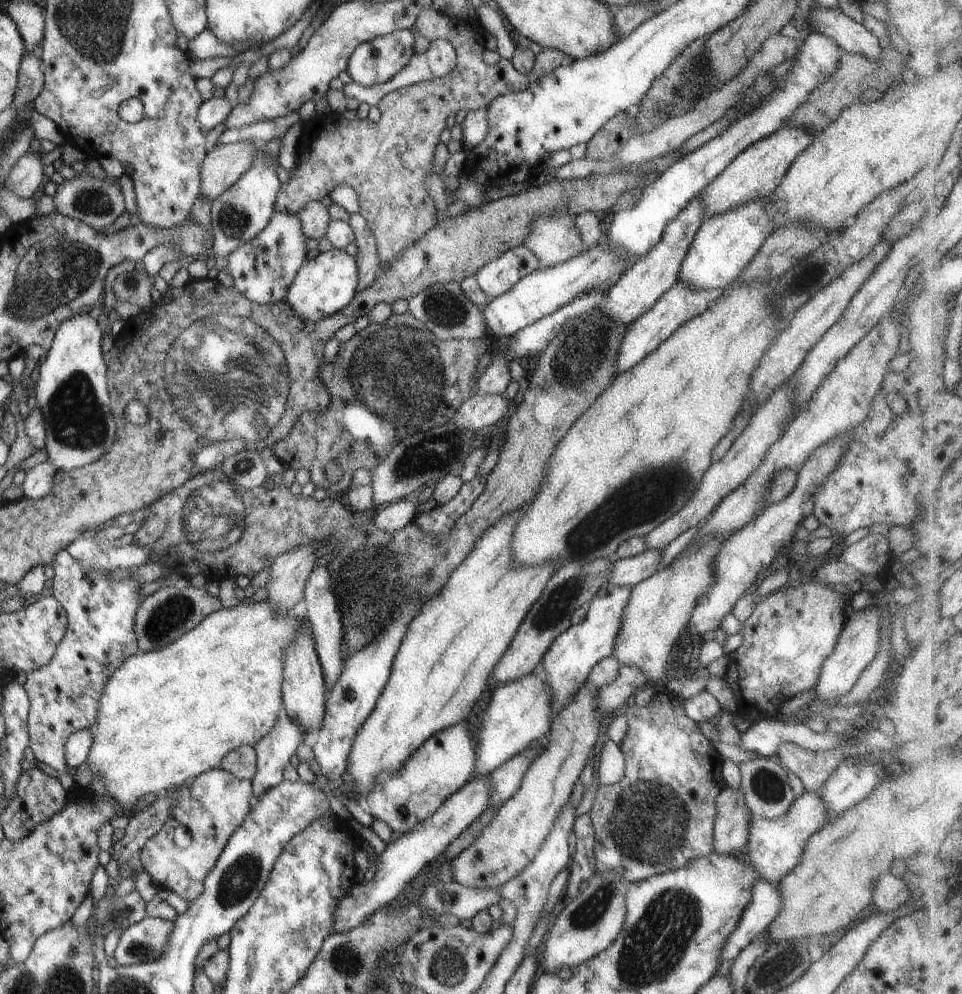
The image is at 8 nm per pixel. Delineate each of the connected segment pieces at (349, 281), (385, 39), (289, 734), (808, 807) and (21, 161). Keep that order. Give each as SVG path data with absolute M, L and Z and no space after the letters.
M335 248L320 253L298 269L285 300L302 321L315 323L345 307L356 294L357 286L357 260L345 250Z
M396 29L390 34L374 37L372 40L359 44L349 58L346 71L354 82L362 86L377 85L389 81L395 74L398 74L414 54L412 30Z
M283 708L274 728L254 746L257 771L253 776L253 799L262 796L270 787L284 781L283 772L290 757L304 740L301 728Z
M821 790L804 791L784 816L774 820L753 816L745 851L748 853L748 861L755 866L755 871L759 872L759 880L778 883L798 866L809 838L829 820L827 806L822 802L821 794Z
M41 153L36 155L22 155L10 169L5 180L5 188L16 196L29 199L41 192L44 174L44 165L41 162Z

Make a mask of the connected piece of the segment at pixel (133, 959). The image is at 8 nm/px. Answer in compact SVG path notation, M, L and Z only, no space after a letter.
M146 916L121 932L113 957L124 966L156 960L167 947L174 927L173 920Z

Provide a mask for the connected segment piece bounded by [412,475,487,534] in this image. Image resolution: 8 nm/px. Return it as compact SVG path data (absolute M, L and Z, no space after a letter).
M476 475L469 482L462 484L459 492L444 504L439 503L431 511L415 515L412 522L427 533L447 534L456 521L467 513L472 503L484 492L487 477Z

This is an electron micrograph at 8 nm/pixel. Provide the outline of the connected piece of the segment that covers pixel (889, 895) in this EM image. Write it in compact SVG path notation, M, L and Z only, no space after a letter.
M893 871L882 875L873 887L873 902L882 913L898 910L909 898L910 889Z

